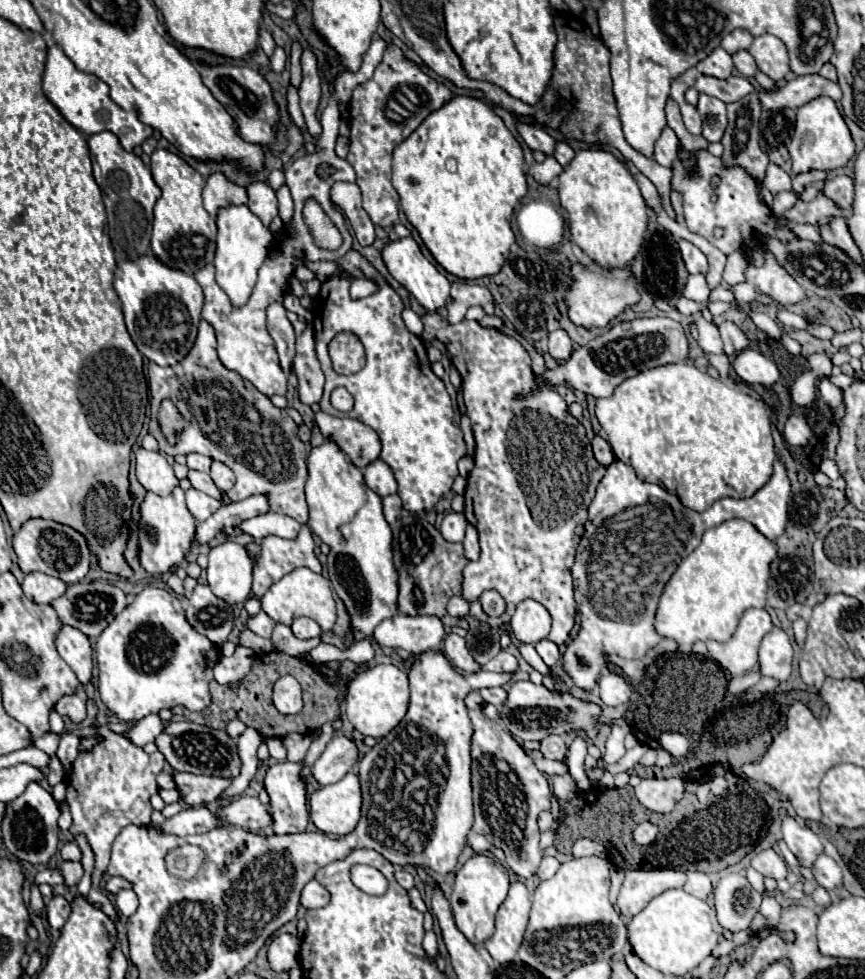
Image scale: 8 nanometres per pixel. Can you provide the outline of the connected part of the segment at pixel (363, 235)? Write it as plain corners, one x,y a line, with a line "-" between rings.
336,182
332,186
332,200
336,206
342,208
344,216
348,218
354,234
362,246
374,242
374,224
368,218
366,210
362,208
362,194
356,184
350,182

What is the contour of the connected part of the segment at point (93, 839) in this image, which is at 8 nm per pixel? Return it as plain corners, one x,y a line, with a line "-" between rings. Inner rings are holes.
96,728
96,734
104,736
106,740
100,742
92,752
88,754
78,754
72,774
68,774
68,792
66,800
70,804
70,812
74,818
74,824
70,828
72,834
86,834
88,844
92,846
96,854
96,866
92,874
92,890
88,894
90,902
100,902
104,912
112,918
118,920
114,906
110,900
100,892
98,882
102,874
108,868
110,862
110,850
116,834
120,834
122,828
128,824
140,824
148,826
150,824
150,796
158,790
156,786
156,776
162,772
164,766
164,756
160,752
146,754
142,748
134,746
130,740
124,736
108,730
108,728

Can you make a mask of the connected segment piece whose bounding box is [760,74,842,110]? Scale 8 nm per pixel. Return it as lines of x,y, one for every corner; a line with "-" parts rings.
818,74
798,76
794,80
788,80
786,86
784,88
780,86
774,94
760,90
760,100
762,100
764,110
800,108
802,104
806,104
818,96
830,96
832,100
838,102
842,98
842,90
836,82
830,82

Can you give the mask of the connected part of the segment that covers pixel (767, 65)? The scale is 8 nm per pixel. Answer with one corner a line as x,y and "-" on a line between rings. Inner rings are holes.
764,34
764,36
754,38
748,52
754,56
758,68
776,82
784,80
786,74
790,72
788,50
786,50
784,42
780,42
772,34

